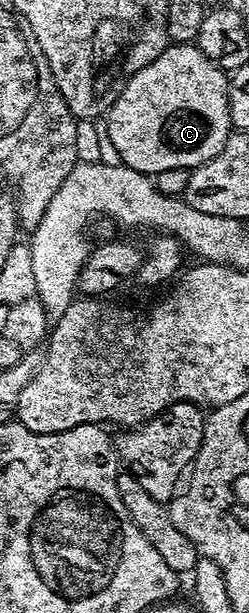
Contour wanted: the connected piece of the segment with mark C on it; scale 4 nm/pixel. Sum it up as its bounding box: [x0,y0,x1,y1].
[107,43,232,175]

